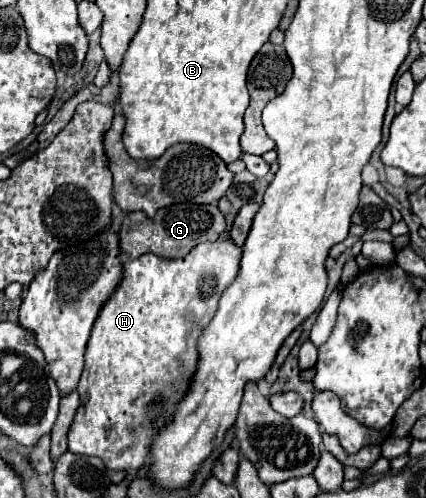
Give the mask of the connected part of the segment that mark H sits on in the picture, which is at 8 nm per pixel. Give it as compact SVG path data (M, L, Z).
M213 241L213 243L201 243L197 247L191 249L189 255L185 255L183 259L159 259L157 255L153 253L145 253L137 259L129 259L129 261L123 261L123 277L121 277L121 283L117 285L117 289L113 291L113 295L107 299L107 303L103 305L103 309L99 311L97 319L95 319L95 325L91 329L91 337L89 337L89 343L87 343L87 351L85 351L85 369L83 369L83 375L81 375L81 381L79 381L79 397L81 397L81 405L75 413L75 419L69 427L69 433L67 433L67 447L71 453L79 453L79 455L95 455L99 457L107 469L113 469L113 471L123 471L123 469L141 469L147 459L149 459L149 451L151 451L151 445L155 441L155 437L171 423L173 419L173 413L175 413L175 405L183 401L183 397L187 395L189 387L191 387L191 381L193 381L193 375L197 371L197 361L199 361L199 351L197 351L197 339L201 337L203 329L209 325L209 321L213 319L215 311L217 311L217 303L219 303L219 297L221 293L225 291L225 287L237 277L237 271L239 271L239 261L241 261L241 249L231 241Z

